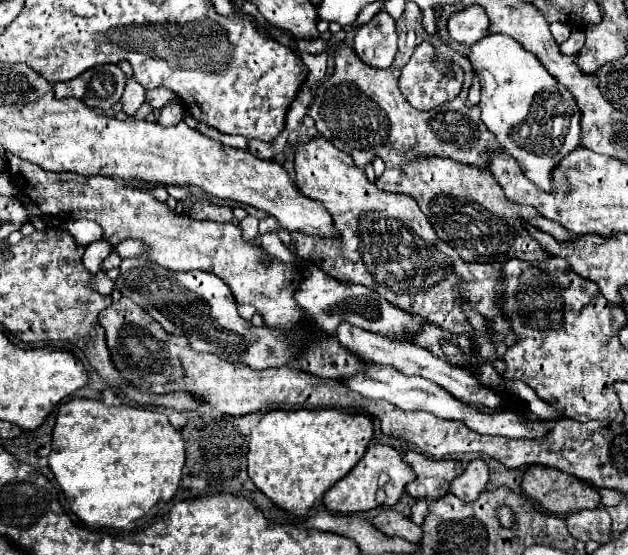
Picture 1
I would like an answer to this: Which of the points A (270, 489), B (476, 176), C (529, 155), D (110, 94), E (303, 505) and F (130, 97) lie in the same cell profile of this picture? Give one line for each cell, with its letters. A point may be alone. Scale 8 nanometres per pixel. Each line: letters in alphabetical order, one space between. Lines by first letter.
A E
B
C
D
F

